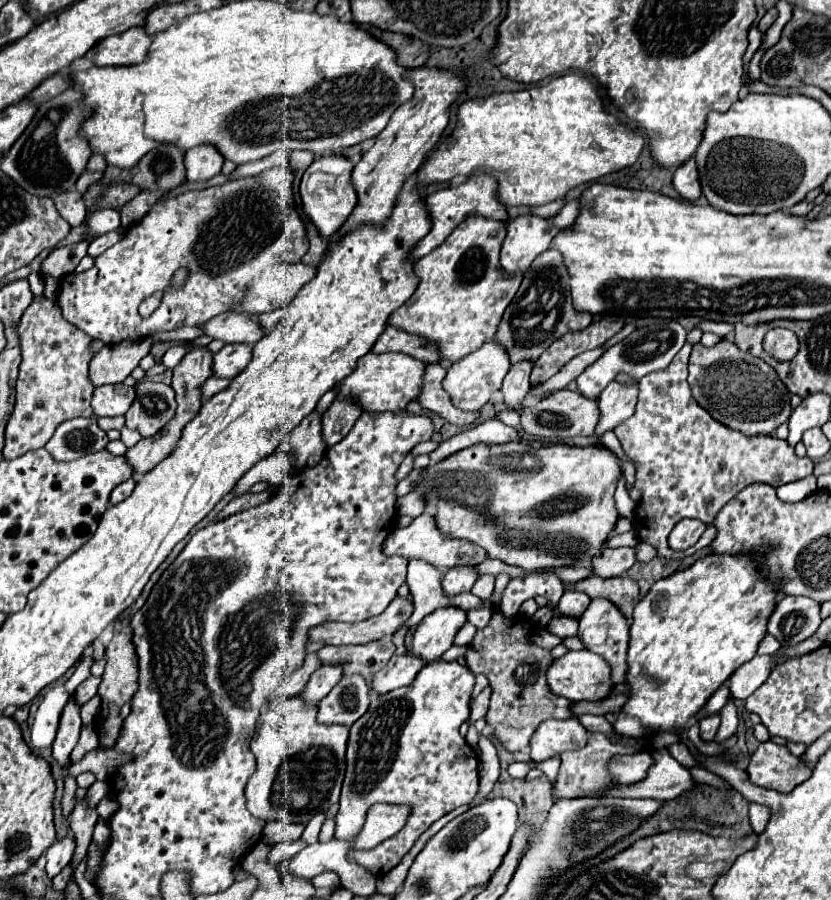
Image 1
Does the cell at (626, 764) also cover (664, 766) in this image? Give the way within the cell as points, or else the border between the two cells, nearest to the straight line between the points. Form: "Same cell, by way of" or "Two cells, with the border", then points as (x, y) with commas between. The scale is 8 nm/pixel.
Two cells, with the border (617, 785), (632, 785), (633, 783), (645, 780), (649, 769), (654, 765), (651, 749)

